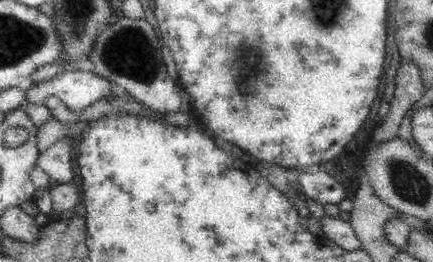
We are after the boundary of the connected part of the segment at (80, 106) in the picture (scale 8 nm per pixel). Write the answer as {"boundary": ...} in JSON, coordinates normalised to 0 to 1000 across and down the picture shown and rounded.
{"boundary":[[[152,267],[115,305],[58,324],[53,389],[44,412],[60,416],[74,397],[95,401],[106,374],[127,370],[145,385],[159,424],[182,439],[252,374],[252,351],[261,359],[256,336],[268,340],[256,313],[229,298],[210,271]]]}

